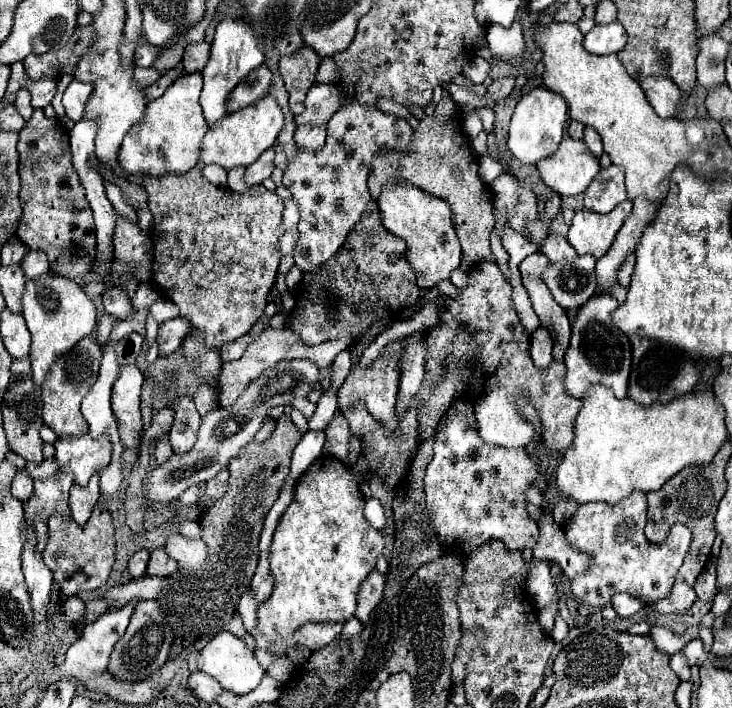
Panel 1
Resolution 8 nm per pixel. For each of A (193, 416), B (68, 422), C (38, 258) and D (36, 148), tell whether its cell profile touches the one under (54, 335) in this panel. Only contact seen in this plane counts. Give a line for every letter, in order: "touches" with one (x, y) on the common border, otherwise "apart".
A: apart
B: touches (62, 354)
C: touches (38, 276)
D: touches (72, 279)

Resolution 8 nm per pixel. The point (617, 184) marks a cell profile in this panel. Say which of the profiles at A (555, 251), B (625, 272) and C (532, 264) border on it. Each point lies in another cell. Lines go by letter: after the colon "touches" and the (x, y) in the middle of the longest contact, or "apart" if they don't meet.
A: apart
B: apart
C: apart

